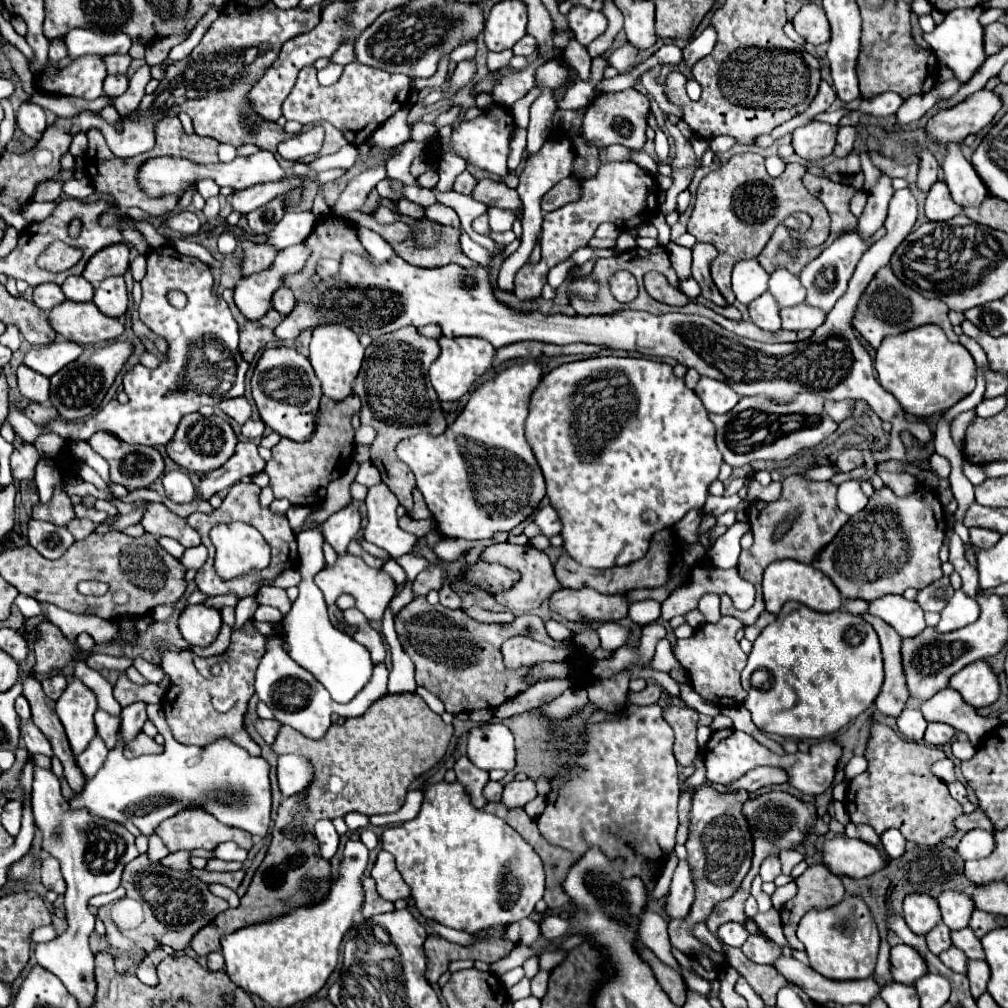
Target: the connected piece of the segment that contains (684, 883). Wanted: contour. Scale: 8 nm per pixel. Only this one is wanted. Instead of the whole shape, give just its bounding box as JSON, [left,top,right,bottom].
[666,861,694,917]

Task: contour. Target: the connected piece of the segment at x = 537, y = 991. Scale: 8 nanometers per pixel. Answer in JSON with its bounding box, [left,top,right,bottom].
[532,971,548,999]

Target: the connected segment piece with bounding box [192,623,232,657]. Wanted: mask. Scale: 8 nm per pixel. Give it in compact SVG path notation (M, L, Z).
M222 623L222 629L220 629L220 635L216 637L216 641L212 643L212 645L208 645L208 647L192 647L192 651L196 653L196 655L202 655L202 657L210 657L210 655L218 655L218 653L224 653L226 649L228 649L228 645L230 645L230 633L232 633L232 629L230 629L230 625L226 625L226 623Z

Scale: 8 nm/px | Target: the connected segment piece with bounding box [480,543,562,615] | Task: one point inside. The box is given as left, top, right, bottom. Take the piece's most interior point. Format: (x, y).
(537, 582)

